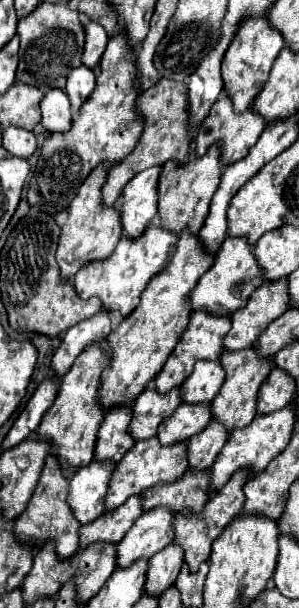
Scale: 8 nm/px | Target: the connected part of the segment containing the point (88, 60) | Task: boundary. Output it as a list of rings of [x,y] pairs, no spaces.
[[[87,22],[85,26],[85,50],[83,50],[83,64],[87,68],[97,68],[101,62],[101,56],[107,46],[107,32],[103,26],[95,22]]]

